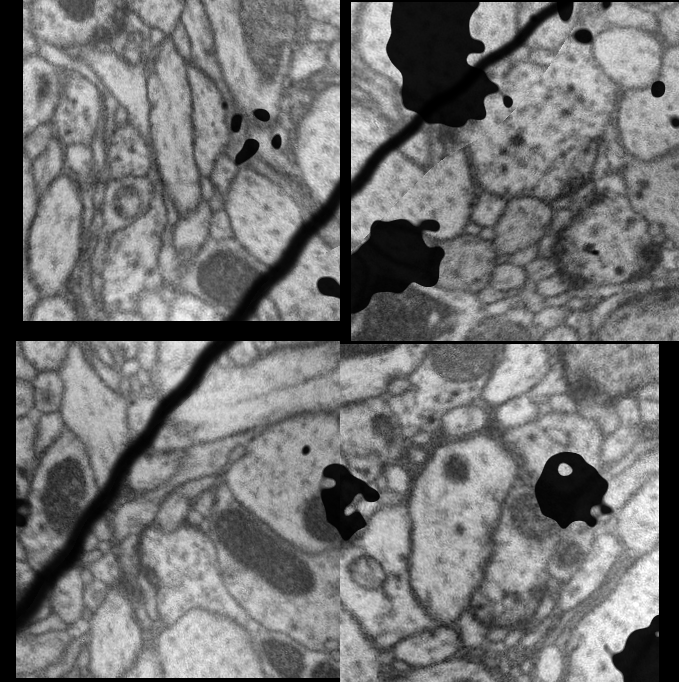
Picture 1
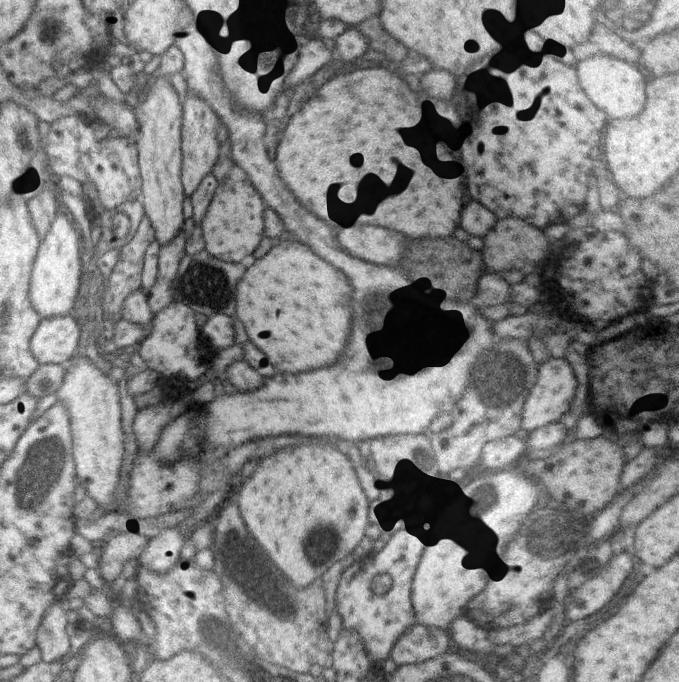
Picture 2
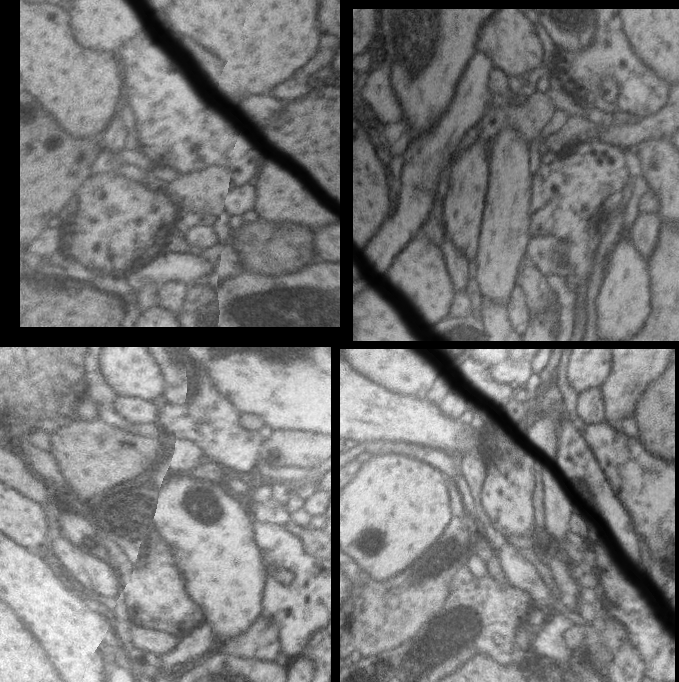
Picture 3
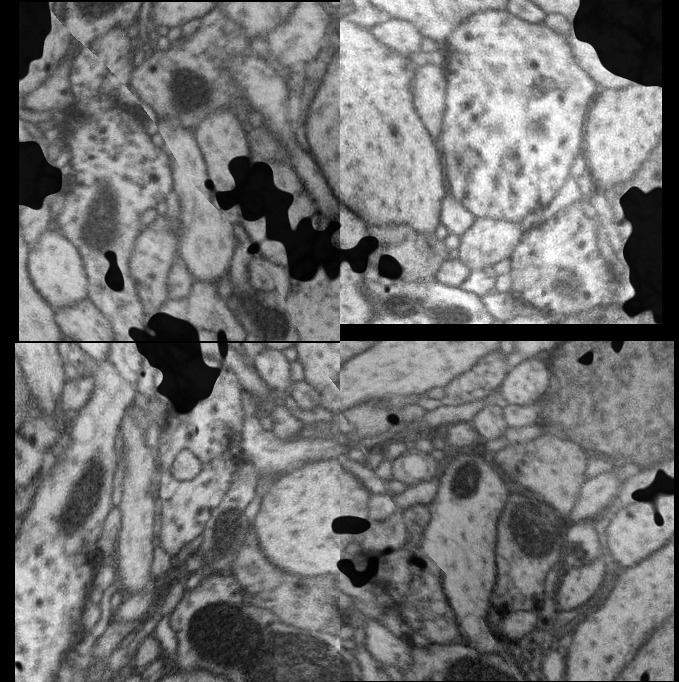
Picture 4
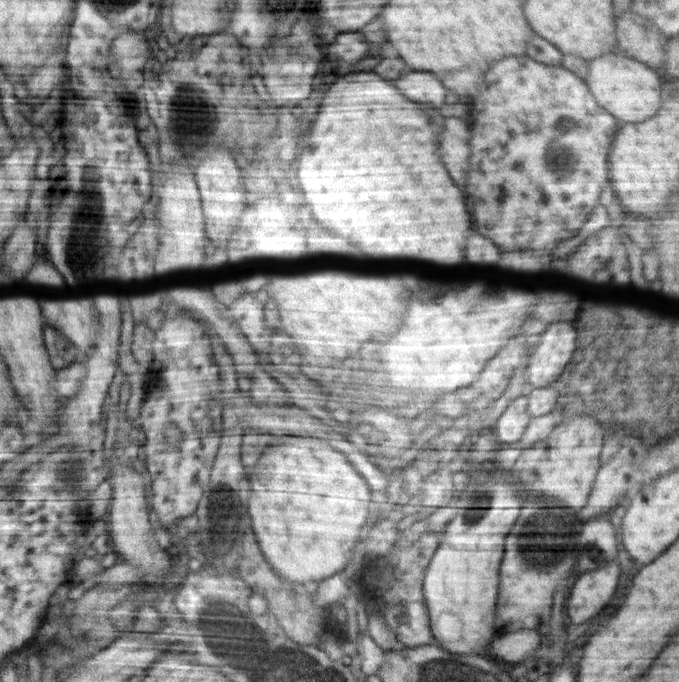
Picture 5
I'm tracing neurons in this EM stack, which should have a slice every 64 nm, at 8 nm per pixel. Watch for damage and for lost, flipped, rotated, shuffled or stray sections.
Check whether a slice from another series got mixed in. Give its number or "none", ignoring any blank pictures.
none

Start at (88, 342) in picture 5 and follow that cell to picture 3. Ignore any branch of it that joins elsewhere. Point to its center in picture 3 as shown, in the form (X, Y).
(589, 364)

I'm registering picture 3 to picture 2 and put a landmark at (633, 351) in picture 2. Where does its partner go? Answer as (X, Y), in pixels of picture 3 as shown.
(72, 305)

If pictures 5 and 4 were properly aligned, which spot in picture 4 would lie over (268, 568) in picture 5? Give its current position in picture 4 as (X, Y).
(269, 569)

